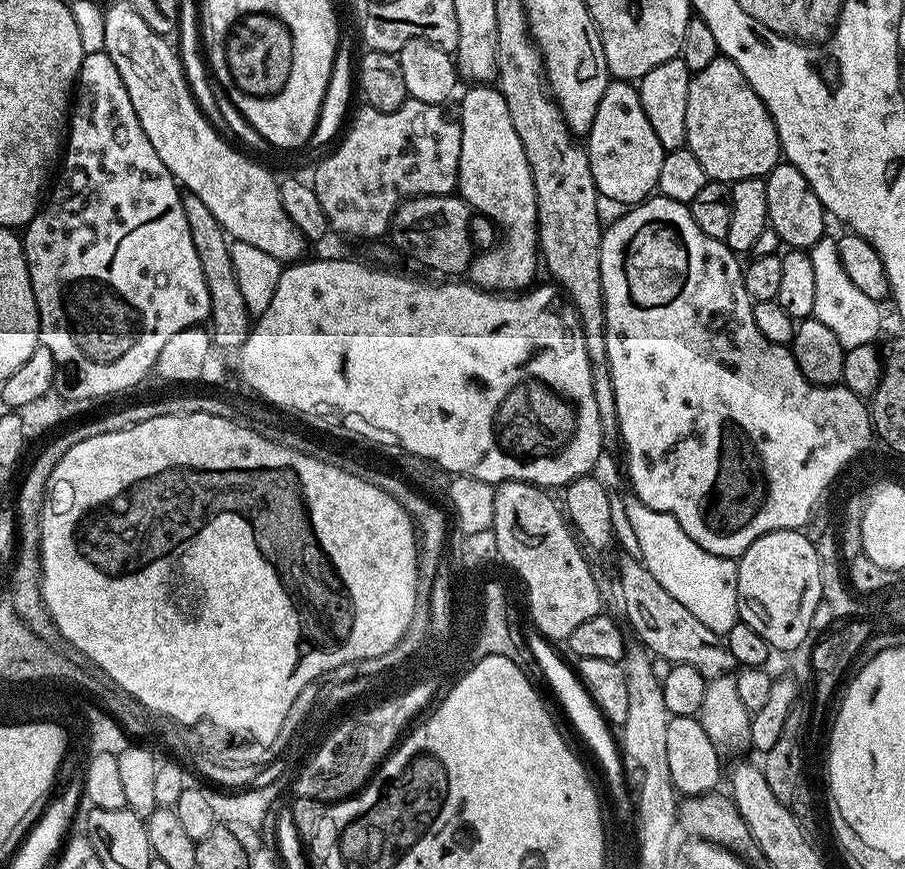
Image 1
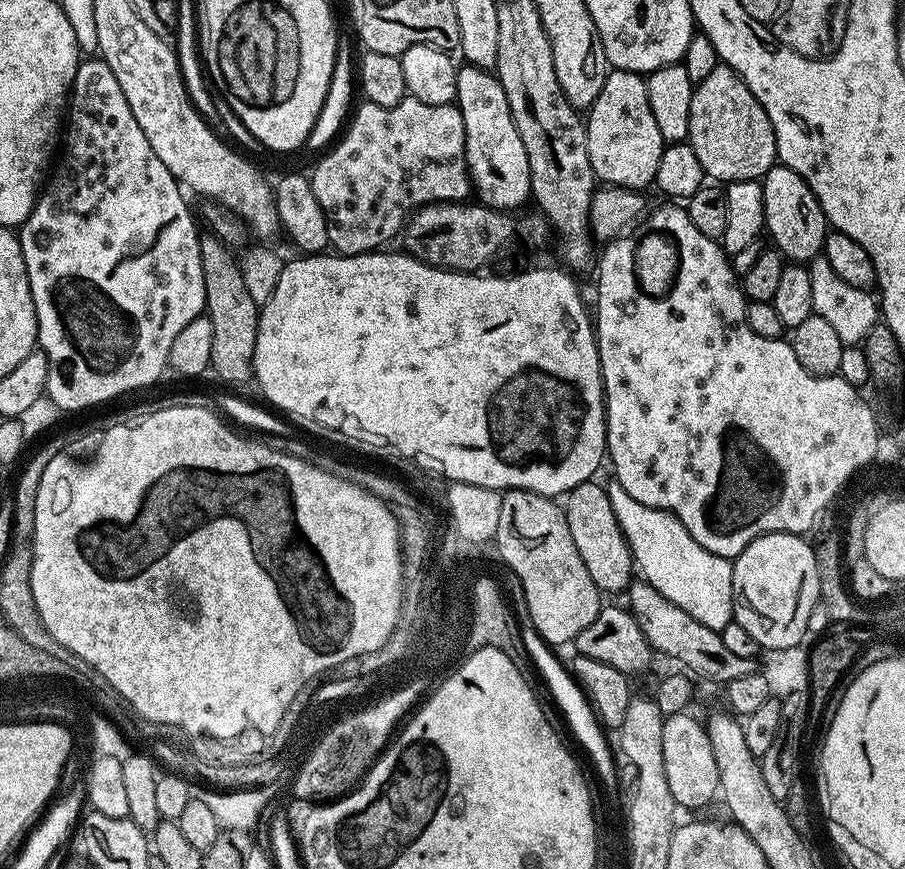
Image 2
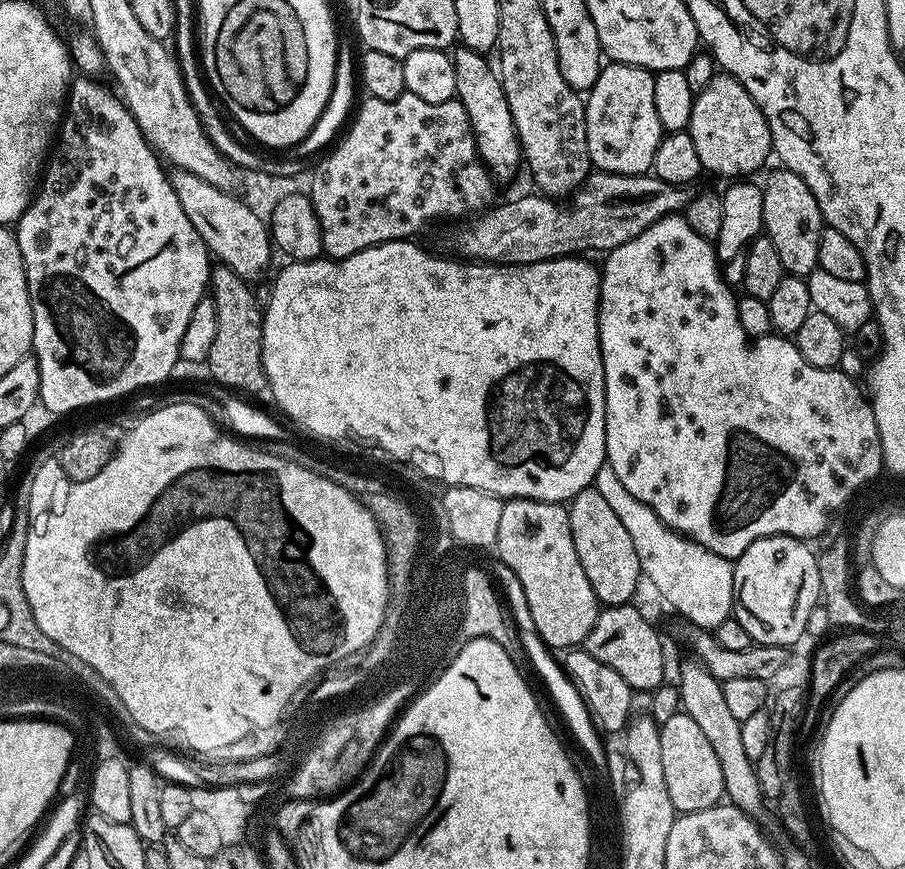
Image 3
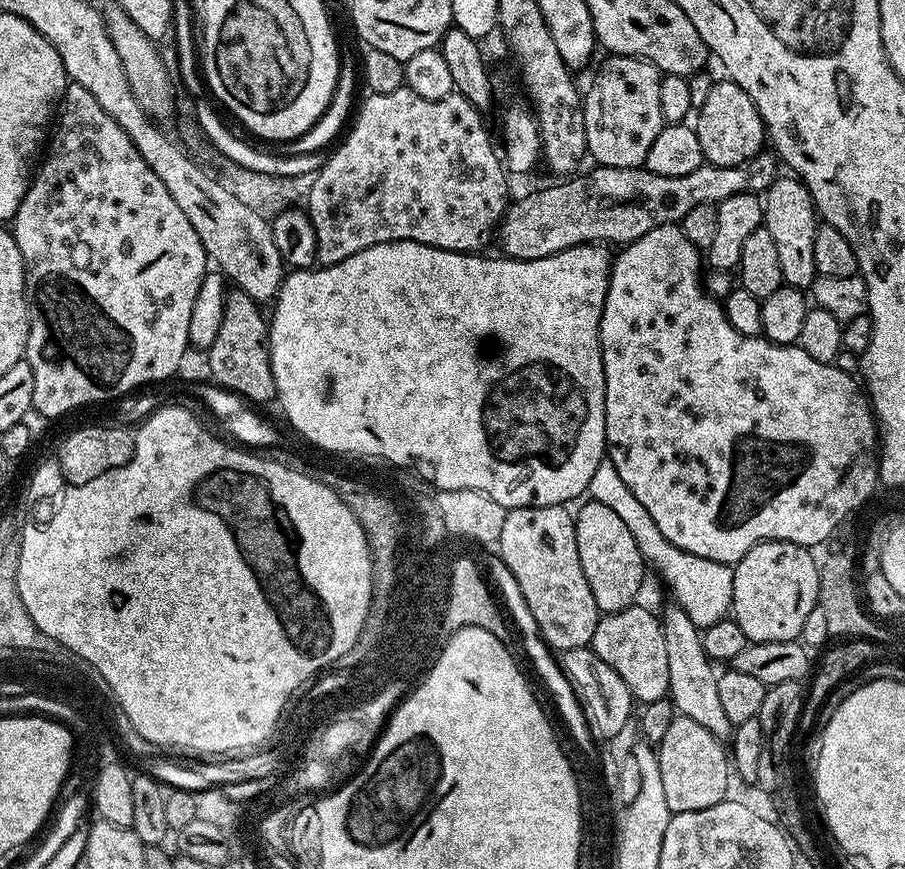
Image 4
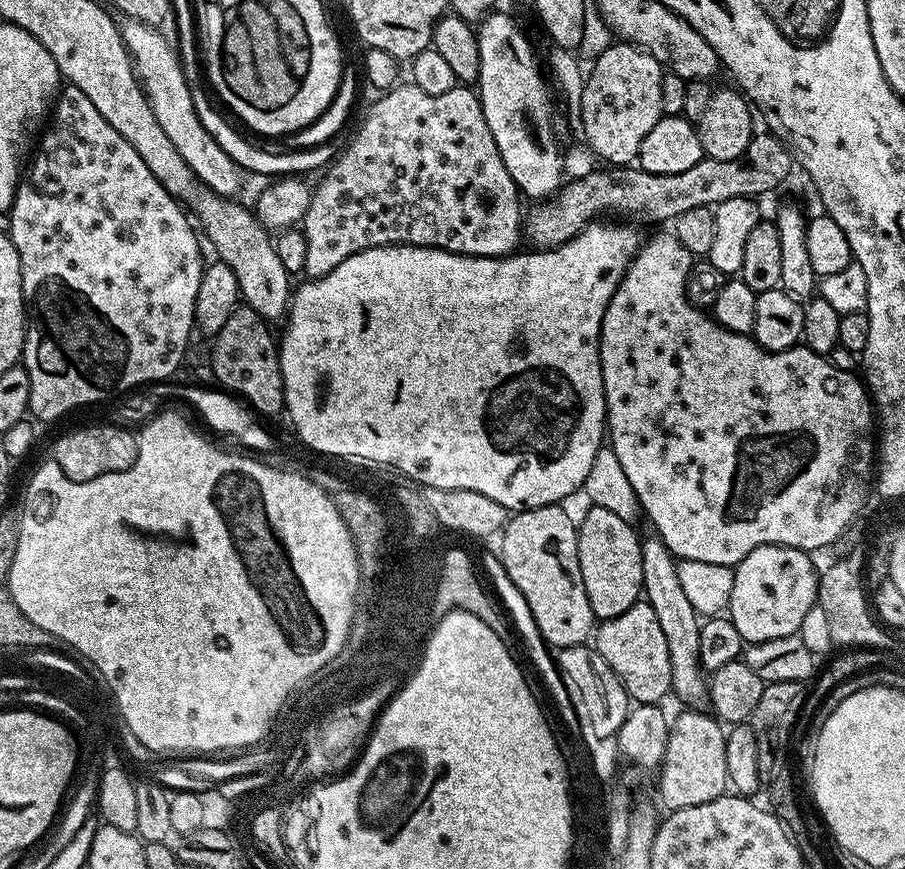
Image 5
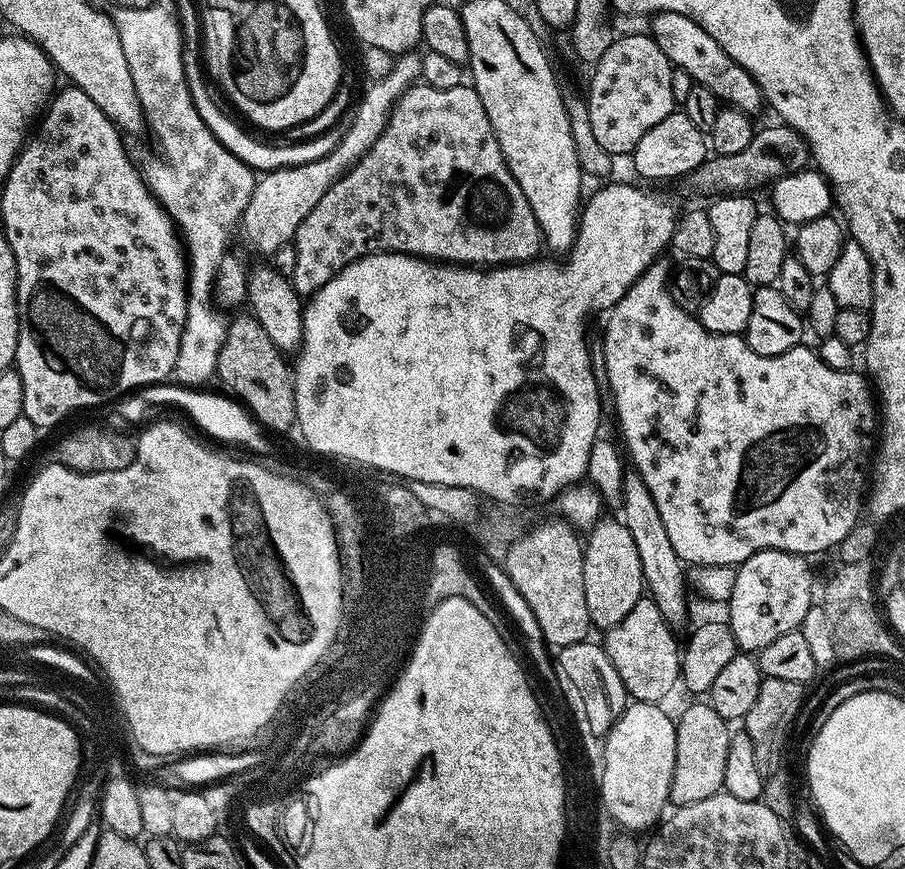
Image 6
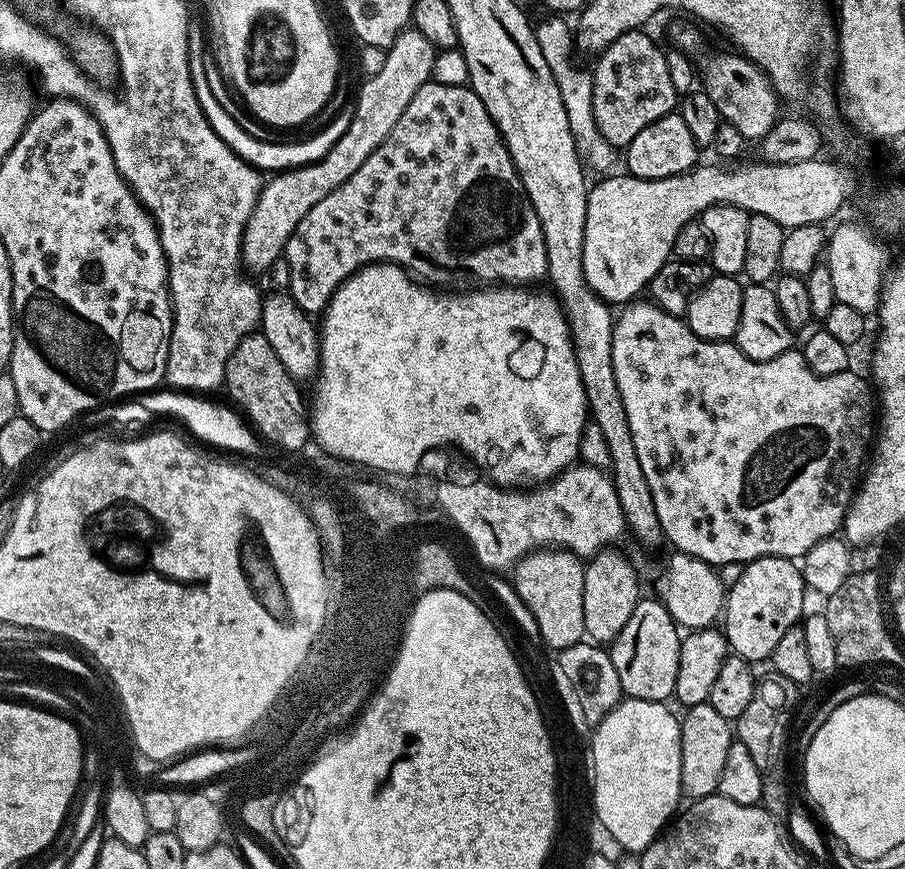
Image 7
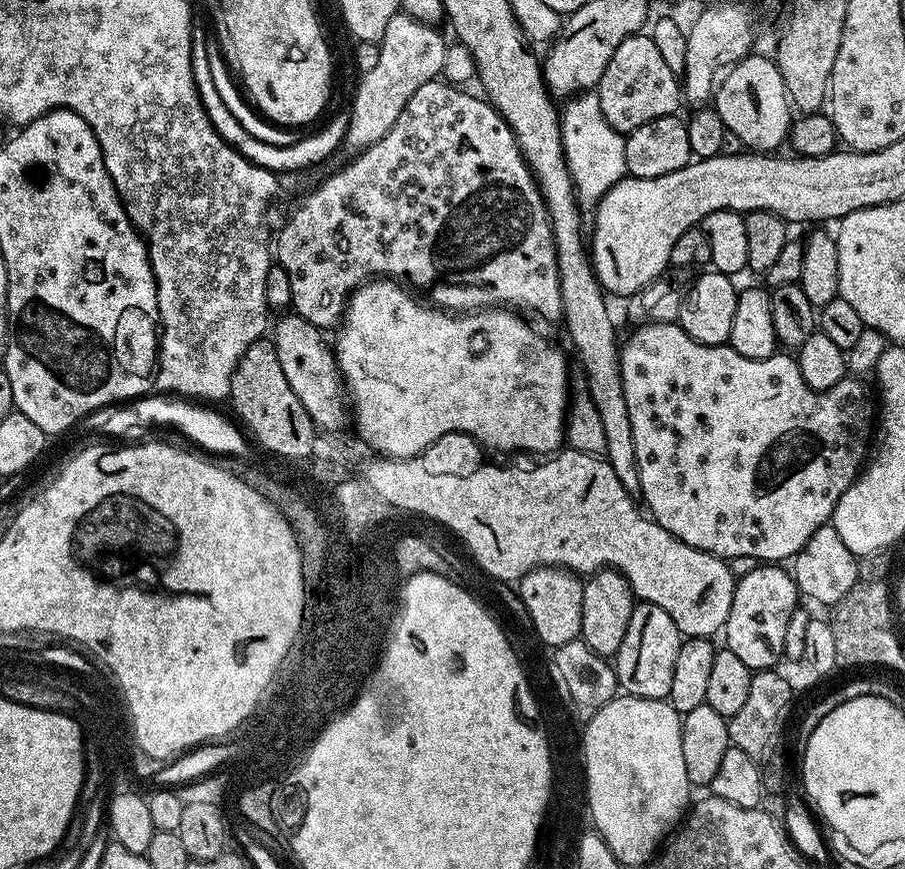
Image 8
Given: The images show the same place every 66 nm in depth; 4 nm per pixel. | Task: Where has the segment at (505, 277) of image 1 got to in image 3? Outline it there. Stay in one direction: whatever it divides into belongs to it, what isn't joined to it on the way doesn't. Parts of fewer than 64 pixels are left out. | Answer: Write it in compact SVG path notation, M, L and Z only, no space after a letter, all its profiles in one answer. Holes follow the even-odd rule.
M457 47L451 57L454 62L456 96L470 118L480 160L497 181L514 179L516 171L522 168L520 140L516 137L510 106L506 102L497 69L488 65L489 57L485 53L475 52L473 48Z

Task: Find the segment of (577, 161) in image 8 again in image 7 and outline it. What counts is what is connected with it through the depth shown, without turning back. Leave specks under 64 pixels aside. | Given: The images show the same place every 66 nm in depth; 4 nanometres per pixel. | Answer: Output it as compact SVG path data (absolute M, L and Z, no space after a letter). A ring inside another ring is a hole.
M560 14L545 15L541 24L535 25L538 47L542 49L542 58L546 58L546 66L554 74L554 82L558 82L558 90L562 94L562 106L566 106L566 119L570 122L570 130L576 139L576 149L580 151L581 161L596 174L609 171L612 163L617 163L618 156L612 144L602 138L598 130L598 122L594 120L594 82L591 71L579 72L572 65L572 52L574 53L574 28L567 24L565 17ZM616 155L616 156L615 156ZM592 167L592 168L591 168ZM608 168L608 169L607 169Z

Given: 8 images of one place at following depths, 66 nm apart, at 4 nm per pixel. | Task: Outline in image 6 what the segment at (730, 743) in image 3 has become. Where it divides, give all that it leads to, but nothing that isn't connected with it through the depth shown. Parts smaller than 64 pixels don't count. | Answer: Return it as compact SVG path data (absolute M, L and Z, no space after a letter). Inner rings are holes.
M634 470L625 471L618 507L618 519L622 526L626 526L626 530L630 530L634 546L638 546L638 558L642 562L647 595L654 602L654 606L658 606L665 622L672 629L680 630L688 620L687 592L690 592L690 584L686 579L686 565L674 551L674 545L666 534L666 525L658 515L658 506L654 506L654 498L650 498L650 490L646 490L646 484Z

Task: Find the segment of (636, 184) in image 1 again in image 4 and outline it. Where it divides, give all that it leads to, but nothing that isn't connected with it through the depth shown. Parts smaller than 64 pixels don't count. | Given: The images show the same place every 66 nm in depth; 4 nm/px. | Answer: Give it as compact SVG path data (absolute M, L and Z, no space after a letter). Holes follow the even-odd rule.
M609 55L607 59L608 61L601 66L600 73L593 78L588 92L586 88L582 96L587 155L593 156L596 159L593 161L601 168L638 168L643 165L646 154L650 154L654 138L658 138L665 126L662 110L658 106L658 86L662 73L649 60L637 56Z

